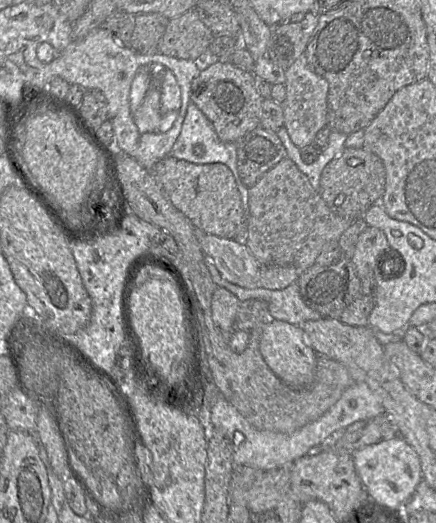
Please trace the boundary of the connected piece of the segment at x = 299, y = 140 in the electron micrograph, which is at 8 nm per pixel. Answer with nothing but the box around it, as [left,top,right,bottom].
[281,53,328,148]

